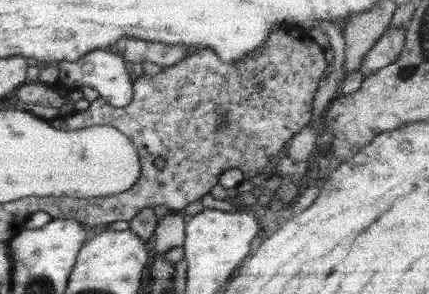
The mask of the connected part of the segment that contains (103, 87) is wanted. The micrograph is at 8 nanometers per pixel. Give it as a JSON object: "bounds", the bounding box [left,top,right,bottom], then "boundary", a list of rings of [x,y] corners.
{"bounds":[58,50,133,107],"boundary":[[[92,50],[89,54],[82,56],[80,59],[70,61],[58,61],[58,81],[59,86],[67,91],[91,86],[98,90],[100,97],[108,101],[112,106],[124,107],[133,99],[133,81],[129,76],[129,64],[122,57],[111,50]]]}

